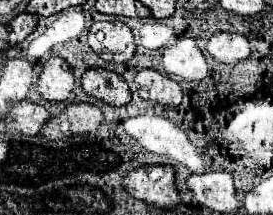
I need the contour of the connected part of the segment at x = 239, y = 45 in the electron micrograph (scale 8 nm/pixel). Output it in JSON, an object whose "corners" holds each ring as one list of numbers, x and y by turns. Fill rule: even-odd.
{"corners":[[221,28,219,34,209,38,207,50,209,50,209,62,213,64,215,64,213,54,219,54,225,66,231,66,231,62,233,64,247,62,247,58,251,58,251,42,247,42,243,34,229,34,227,28]]}

